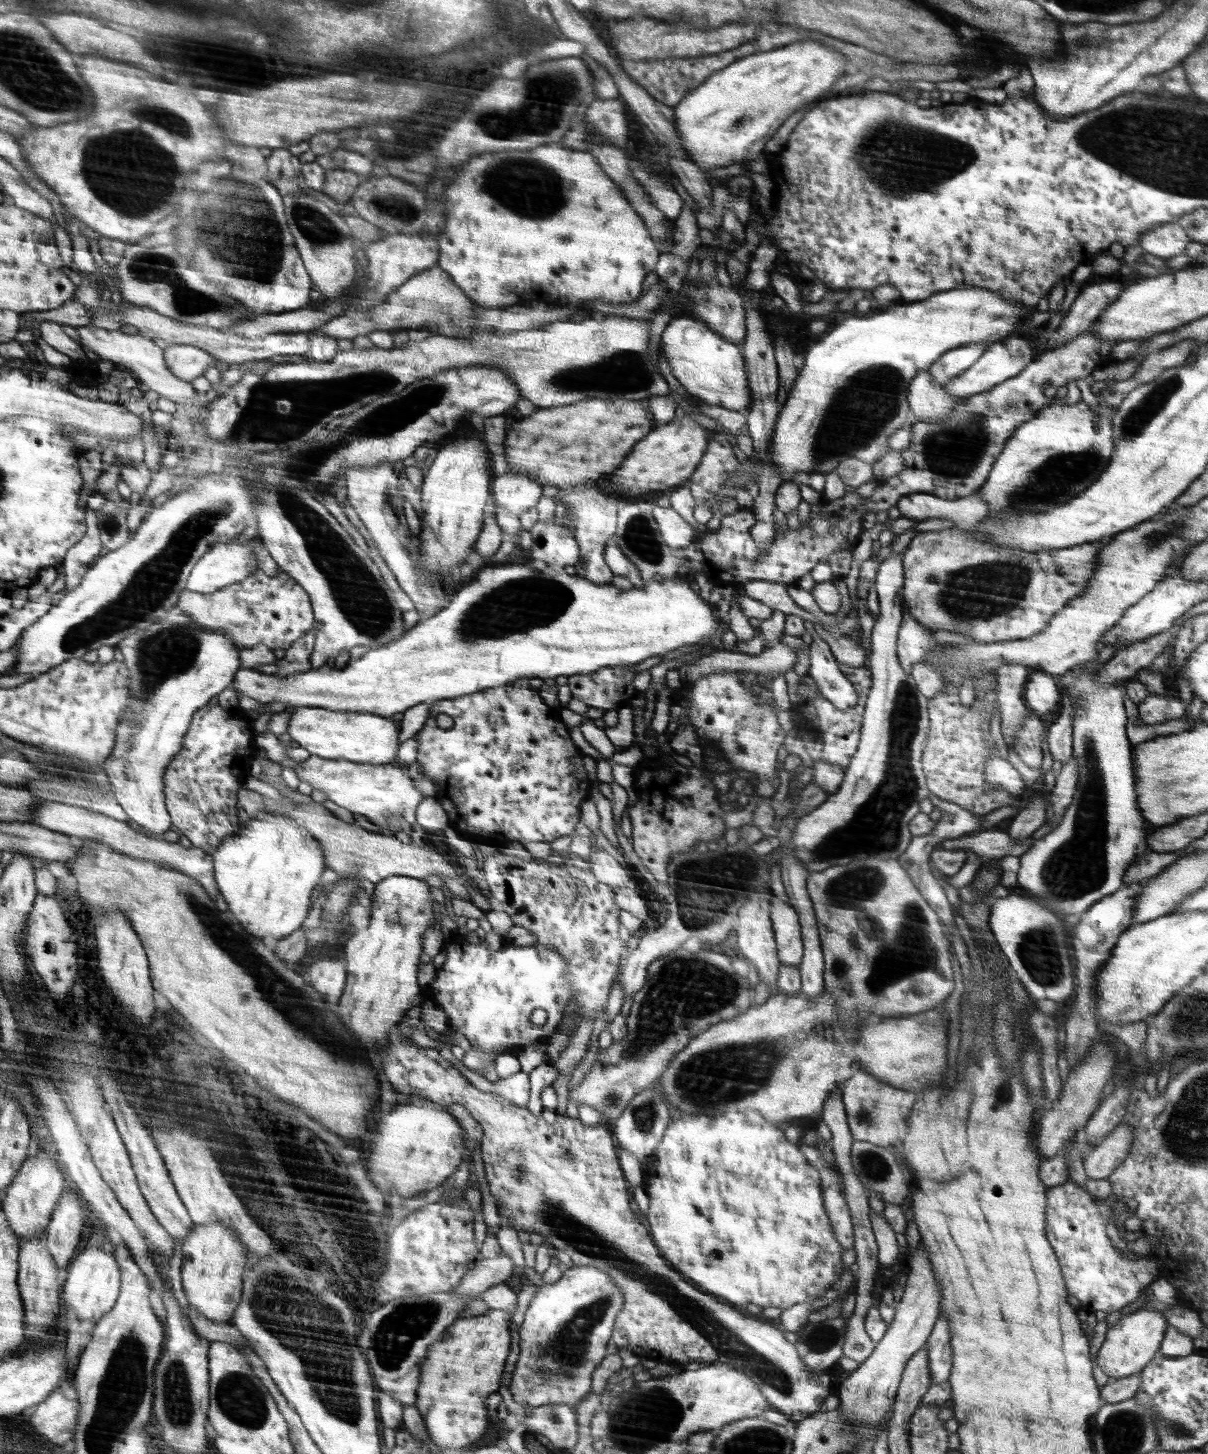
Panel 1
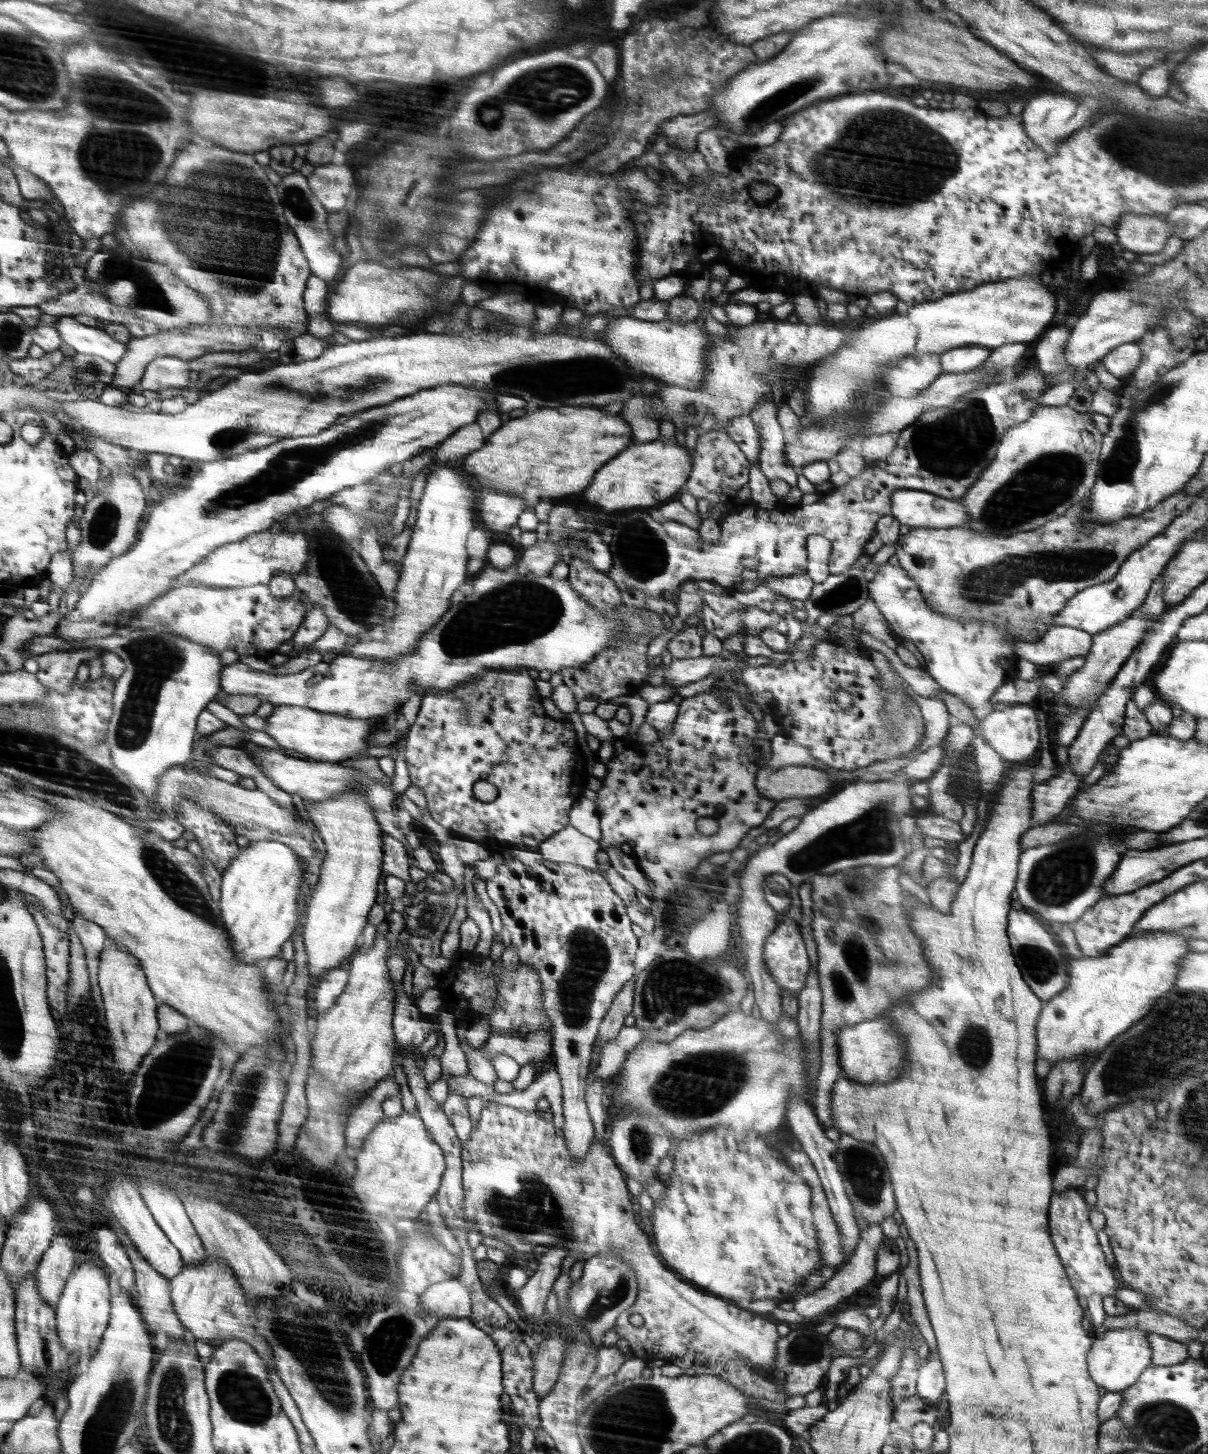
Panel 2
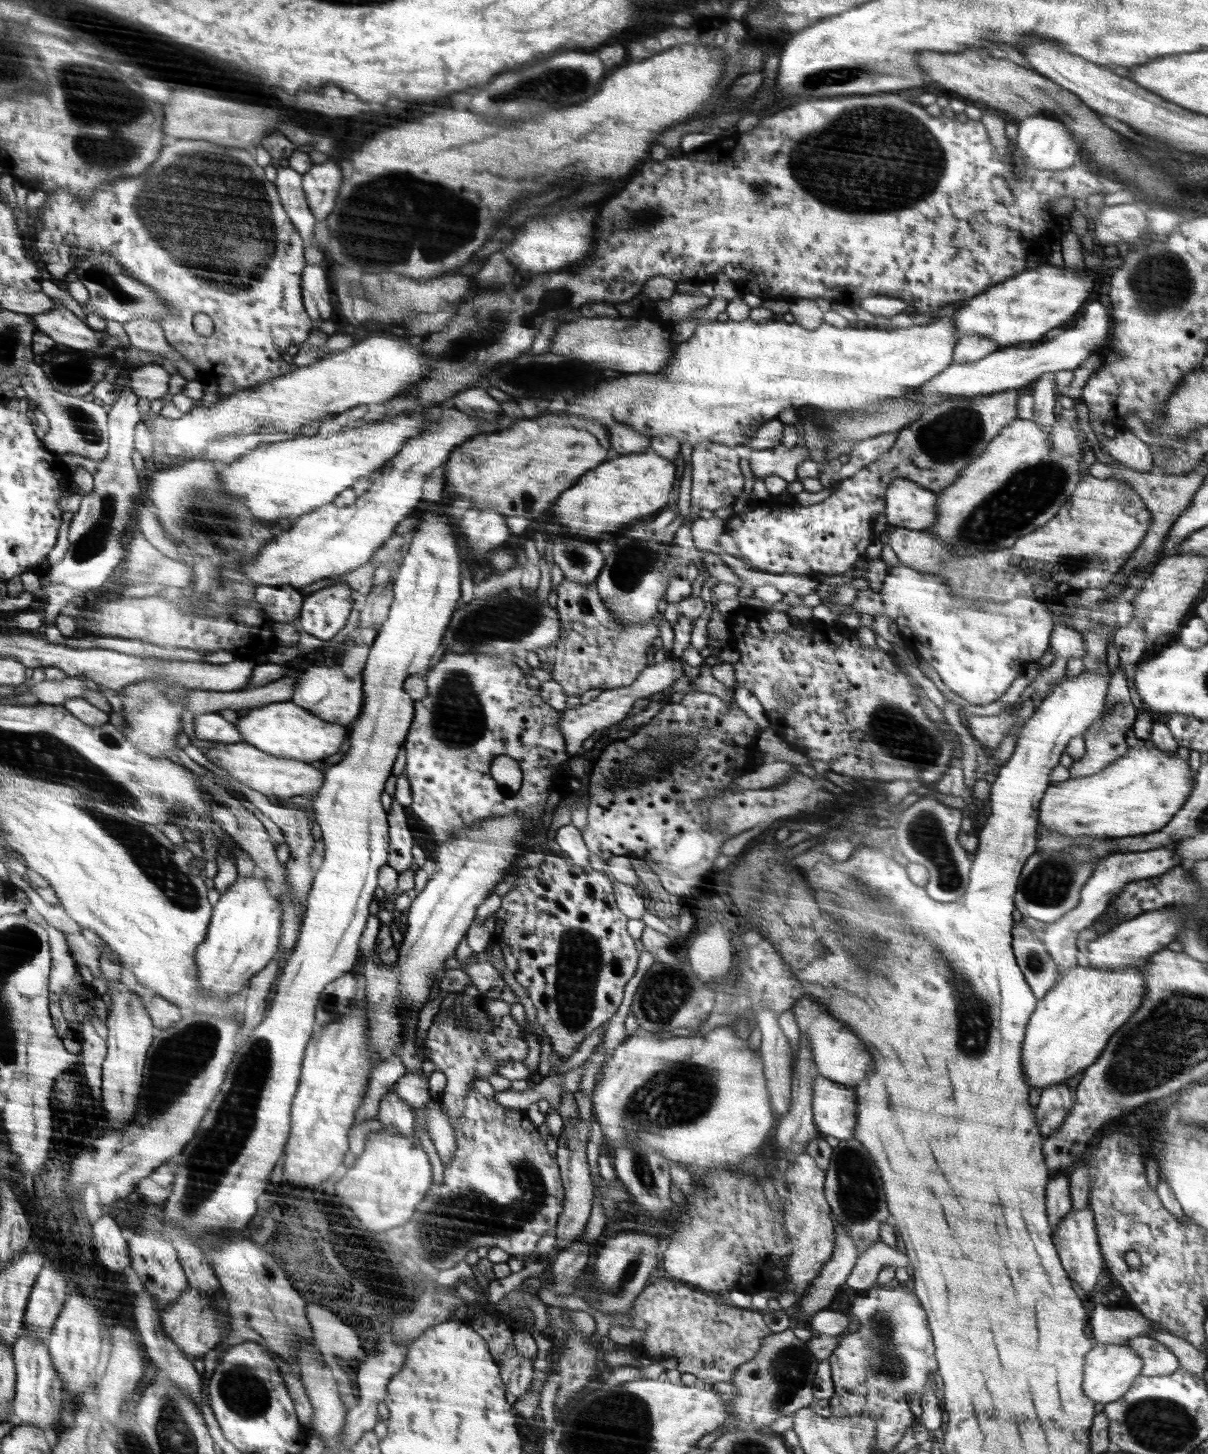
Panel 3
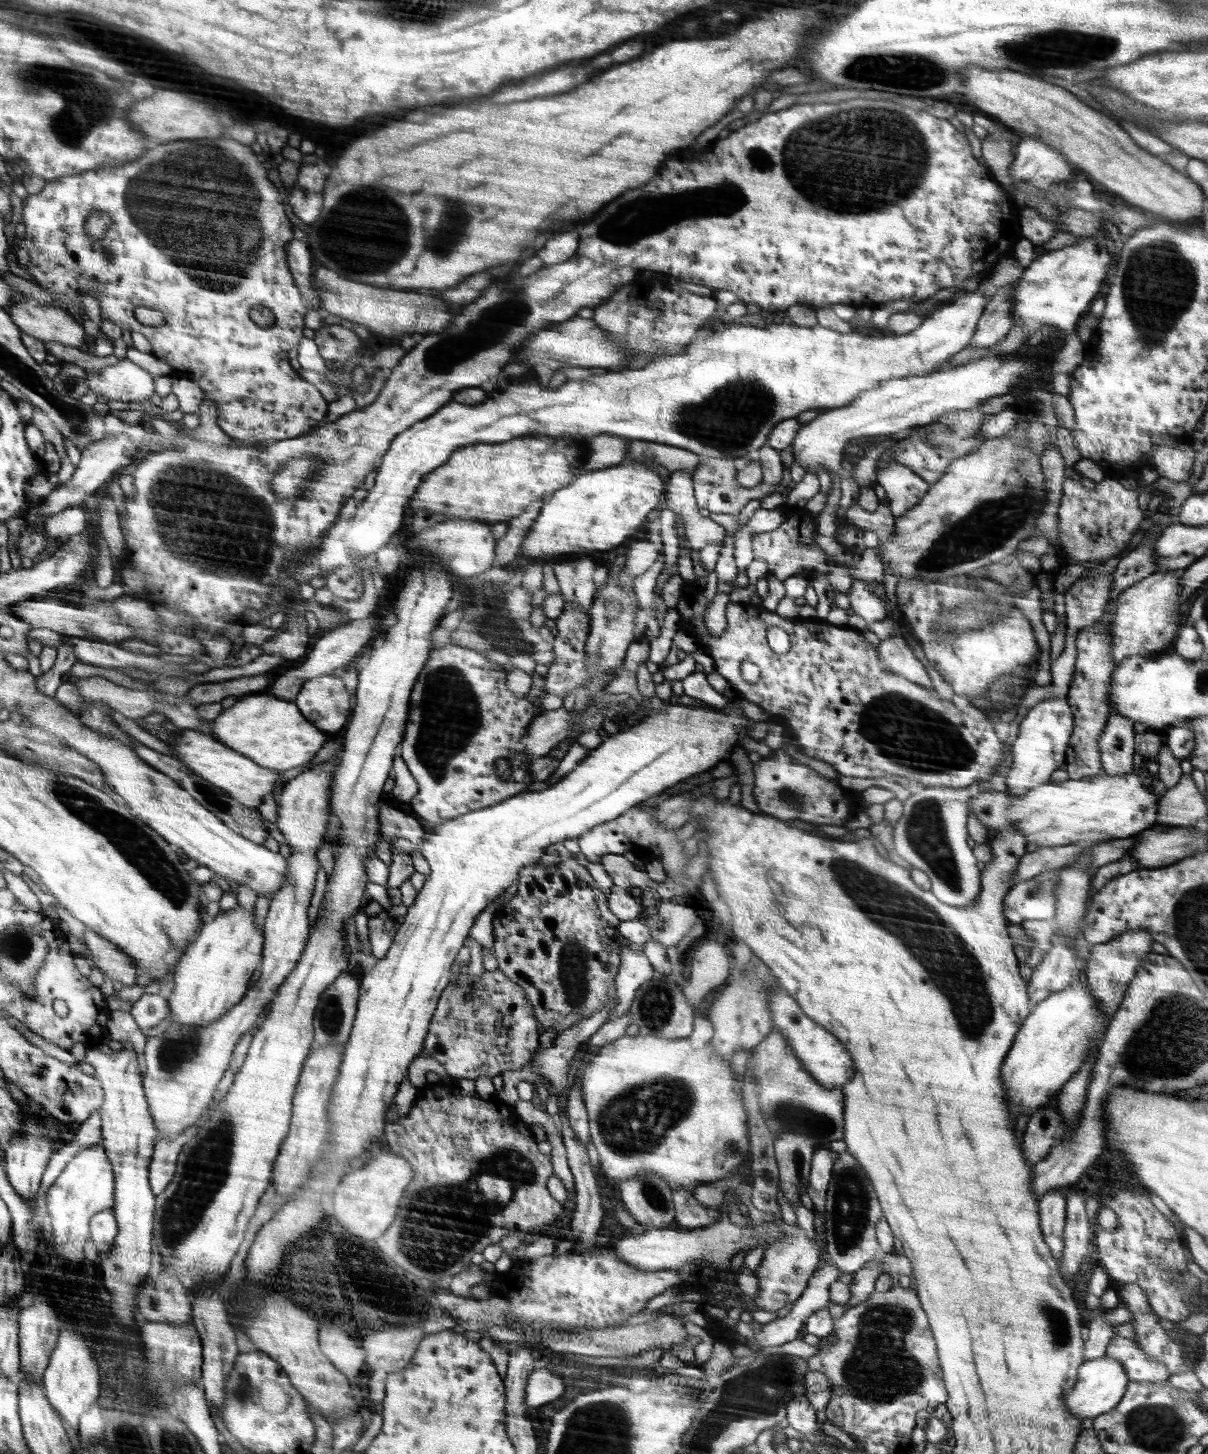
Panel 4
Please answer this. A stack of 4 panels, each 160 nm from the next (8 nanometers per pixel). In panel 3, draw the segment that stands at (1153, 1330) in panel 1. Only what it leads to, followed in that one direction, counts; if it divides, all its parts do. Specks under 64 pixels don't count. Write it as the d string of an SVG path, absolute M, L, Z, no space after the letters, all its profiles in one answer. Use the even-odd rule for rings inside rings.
M1095 1344L1092 1351L1086 1355L1084 1390L1086 1397L1095 1404L1105 1406L1118 1401L1134 1384L1134 1380L1142 1370L1142 1359L1125 1344Z

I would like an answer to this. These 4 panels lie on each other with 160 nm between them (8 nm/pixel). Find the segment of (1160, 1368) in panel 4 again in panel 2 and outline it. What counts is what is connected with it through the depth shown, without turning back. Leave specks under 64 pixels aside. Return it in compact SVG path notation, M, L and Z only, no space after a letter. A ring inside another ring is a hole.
M1148 1333L1147 1339L1152 1351L1151 1364L1166 1366L1181 1364L1189 1358L1187 1345L1182 1341L1172 1340L1158 1333Z

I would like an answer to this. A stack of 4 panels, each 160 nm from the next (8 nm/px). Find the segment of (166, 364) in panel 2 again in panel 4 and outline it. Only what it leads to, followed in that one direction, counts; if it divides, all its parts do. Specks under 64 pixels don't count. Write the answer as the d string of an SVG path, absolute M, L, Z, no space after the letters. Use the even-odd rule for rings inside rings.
M130 358L117 361L116 364L102 369L99 374L90 372L88 368L88 373L89 392L95 392L97 396L106 396L110 401L140 402L152 398L157 393L156 379L158 376L152 376L148 370L132 362Z

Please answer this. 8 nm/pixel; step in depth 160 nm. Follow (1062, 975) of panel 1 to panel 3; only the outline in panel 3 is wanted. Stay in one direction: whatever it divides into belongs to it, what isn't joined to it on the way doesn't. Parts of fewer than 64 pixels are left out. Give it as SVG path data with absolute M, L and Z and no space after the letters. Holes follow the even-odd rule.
M1024 923L1014 924L1013 950L1017 954L1018 965L1033 992L1044 998L1060 980L1060 970L1042 938L1036 937Z

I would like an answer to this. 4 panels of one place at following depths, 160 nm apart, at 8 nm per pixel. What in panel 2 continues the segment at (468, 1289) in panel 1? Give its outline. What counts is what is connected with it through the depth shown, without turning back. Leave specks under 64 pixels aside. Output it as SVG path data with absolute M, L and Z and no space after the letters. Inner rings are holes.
M458 1278L433 1284L415 1300L423 1310L429 1310L442 1319L468 1317L471 1313L469 1290Z

